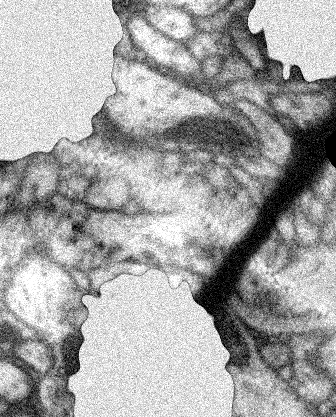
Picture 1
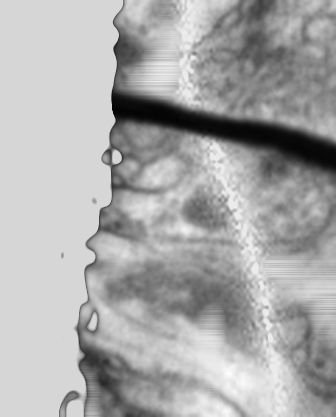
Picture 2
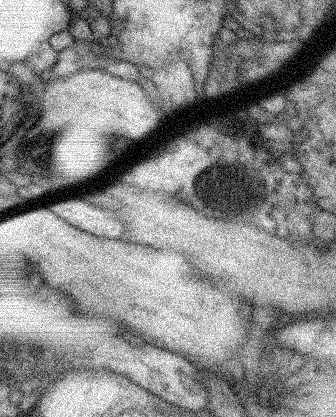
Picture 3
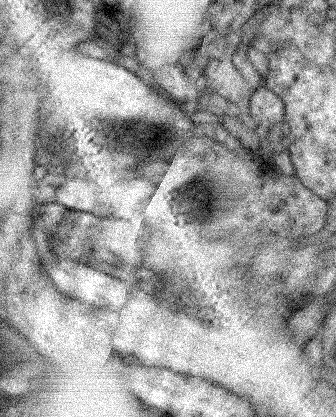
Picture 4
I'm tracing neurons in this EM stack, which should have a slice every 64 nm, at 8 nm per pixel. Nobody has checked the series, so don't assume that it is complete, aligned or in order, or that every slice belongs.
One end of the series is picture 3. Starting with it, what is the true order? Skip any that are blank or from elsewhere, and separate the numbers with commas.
3, 4, 2, 1

